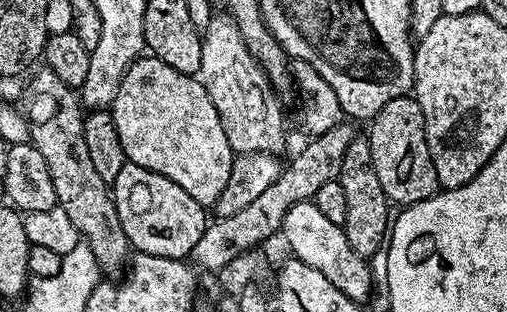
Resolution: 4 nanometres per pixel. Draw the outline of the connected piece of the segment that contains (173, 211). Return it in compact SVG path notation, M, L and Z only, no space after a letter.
M126 161L112 183L112 193L120 224L137 253L180 259L193 255L208 225L207 211L180 184Z

